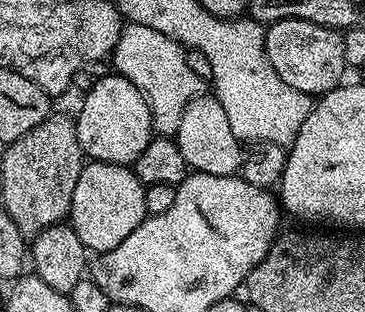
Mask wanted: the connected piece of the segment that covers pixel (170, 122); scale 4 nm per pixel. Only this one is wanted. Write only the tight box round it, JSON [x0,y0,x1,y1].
[111,22,203,136]

